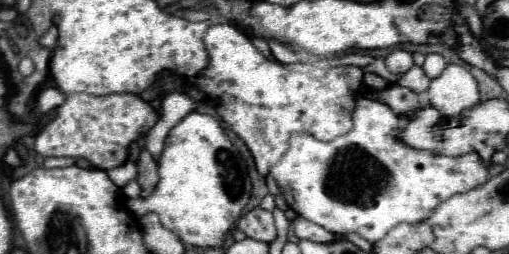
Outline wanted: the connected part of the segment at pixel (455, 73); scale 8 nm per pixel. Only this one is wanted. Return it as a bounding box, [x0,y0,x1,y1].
[427,64,479,116]

